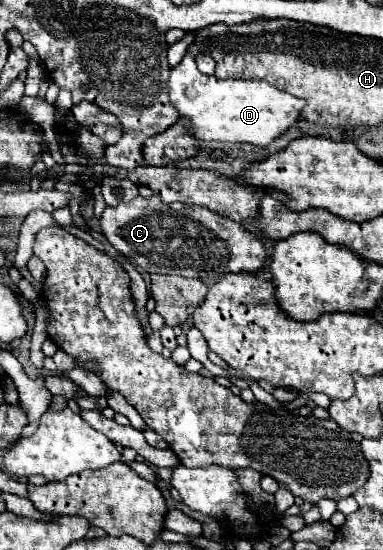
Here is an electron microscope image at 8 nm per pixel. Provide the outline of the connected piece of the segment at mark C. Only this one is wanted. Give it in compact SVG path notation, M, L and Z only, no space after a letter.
M137 197L129 203L119 203L119 207L107 207L101 217L101 229L107 237L107 241L125 257L131 259L135 267L147 273L163 273L163 275L181 275L181 277L195 277L205 281L207 285L213 285L221 281L227 273L239 273L239 271L257 271L263 267L263 261L267 259L267 251L261 243L261 239L245 229L241 223L217 215L205 207L187 207L181 203L165 205L159 201L159 197L143 199Z

